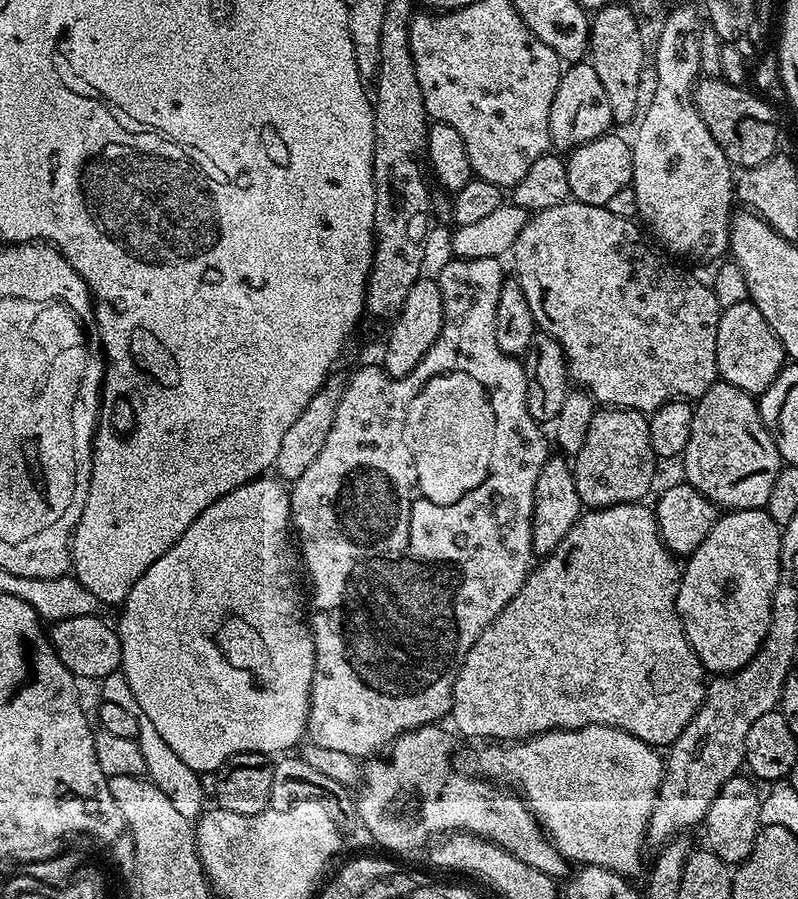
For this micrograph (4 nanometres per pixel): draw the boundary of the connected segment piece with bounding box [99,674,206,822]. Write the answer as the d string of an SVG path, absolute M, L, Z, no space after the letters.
M122 674L108 676L102 681L99 688L104 700L117 704L125 717L134 716L136 719L137 733L135 732L135 735L140 741L147 779L151 780L154 786L158 786L158 790L162 790L162 794L166 794L166 798L170 798L170 802L176 807L178 814L182 814L182 818L186 818L189 822L195 821L206 808L206 803L204 804L206 793L200 784L198 773L190 770L190 766L186 766L186 762L182 762L182 758L178 758L178 754L174 754L174 750L170 750L170 746L166 746L166 742L162 742L162 734L158 734L158 730L154 730L154 722L150 722L150 718L142 716L142 706L138 706L134 693L130 691L130 686Z

